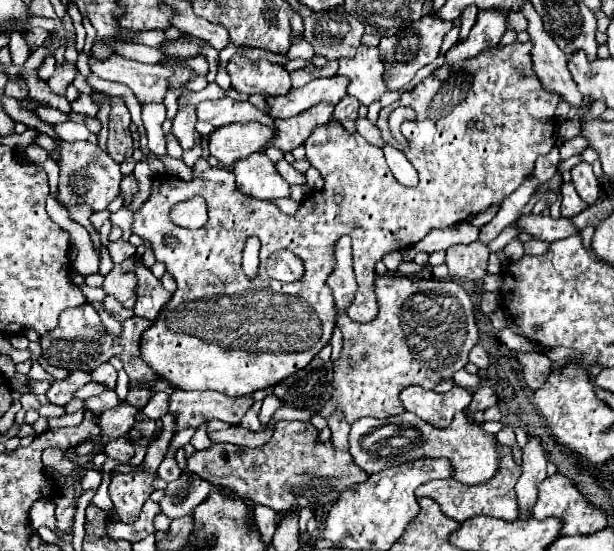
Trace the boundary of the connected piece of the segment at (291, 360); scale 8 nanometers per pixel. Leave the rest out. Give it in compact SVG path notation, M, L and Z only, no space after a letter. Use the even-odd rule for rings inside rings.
M514 42L508 46L492 46L480 52L476 58L464 60L462 64L444 64L442 68L434 70L426 80L422 80L414 90L404 92L402 98L390 106L382 108L376 128L384 144L398 148L406 154L406 158L416 166L418 172L418 186L406 188L396 182L392 176L382 146L374 146L366 142L358 132L348 132L342 128L340 122L330 120L324 126L318 126L310 138L304 142L306 158L310 164L324 176L326 186L322 192L310 194L298 208L294 216L286 216L274 202L252 200L244 196L236 188L234 174L224 168L210 166L204 158L194 164L194 178L184 182L180 178L172 178L170 174L154 176L152 196L150 200L134 212L132 230L140 238L152 242L152 250L156 252L156 260L166 264L166 270L178 282L178 288L172 300L166 304L164 312L160 312L154 326L142 334L142 360L152 366L166 382L170 382L178 390L216 390L226 396L248 396L256 390L264 390L276 386L284 378L292 376L294 372L306 368L310 360L330 342L334 326L336 326L336 304L332 292L324 292L324 276L328 276L334 266L334 246L340 236L352 238L354 250L354 274L358 282L358 292L354 302L346 308L346 314L354 322L370 322L378 314L378 302L374 294L374 276L376 276L376 262L380 262L386 254L404 250L416 242L420 242L432 228L448 228L458 222L464 222L468 216L474 216L492 204L500 204L506 196L510 196L534 170L534 162L538 156L548 154L554 146L554 110L558 104L558 94L546 90L536 74L532 72L532 42ZM398 106L410 106L418 120L414 120L414 128L410 136L406 134L408 144L398 144L386 128L388 112ZM192 196L204 196L208 204L208 222L200 230L186 230L170 222L170 208L176 202L188 200ZM164 236L174 236L174 246L164 246ZM248 236L258 236L262 242L260 252L260 268L264 268L266 258L286 248L302 258L306 266L306 274L300 280L300 300L308 304L308 312L292 312L292 316L300 316L292 328L288 328L288 344L280 348L280 352L256 352L252 348L252 336L256 334L256 316L248 316L248 304L244 304L244 296L240 292L256 292L256 288L264 288L260 280L264 276L254 276L252 280L242 270L242 248Z

